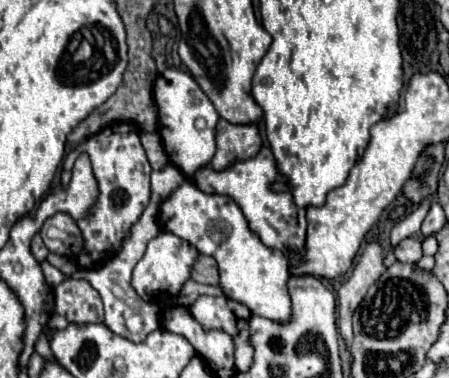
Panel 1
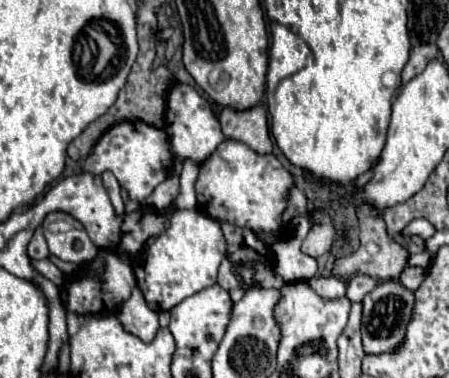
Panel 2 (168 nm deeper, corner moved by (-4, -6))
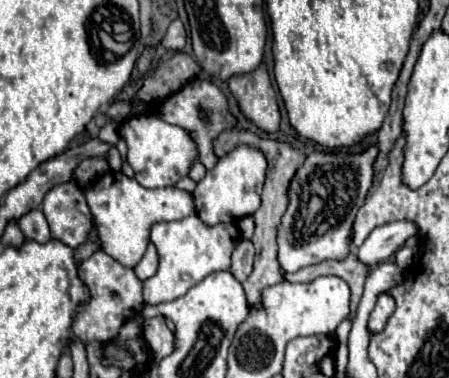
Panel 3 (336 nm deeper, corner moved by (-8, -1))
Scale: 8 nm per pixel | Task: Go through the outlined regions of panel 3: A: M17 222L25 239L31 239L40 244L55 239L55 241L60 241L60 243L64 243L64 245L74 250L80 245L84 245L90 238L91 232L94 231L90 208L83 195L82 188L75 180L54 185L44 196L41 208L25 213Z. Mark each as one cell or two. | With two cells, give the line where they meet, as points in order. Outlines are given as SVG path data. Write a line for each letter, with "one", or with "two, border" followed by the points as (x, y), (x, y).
A: two, border (41, 208), (47, 223), (51, 238)

